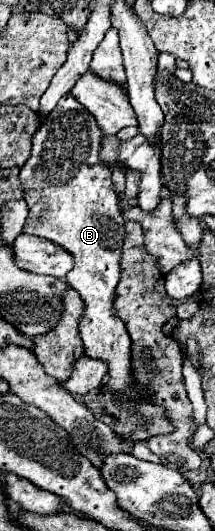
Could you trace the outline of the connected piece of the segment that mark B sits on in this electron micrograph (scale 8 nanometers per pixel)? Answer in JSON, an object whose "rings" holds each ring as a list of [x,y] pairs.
{"rings":[[[68,93],[60,99],[58,107],[48,115],[48,119],[38,127],[32,139],[30,159],[20,169],[20,181],[24,189],[24,201],[28,203],[28,219],[24,223],[24,233],[42,237],[56,243],[74,257],[74,269],[66,275],[66,283],[80,293],[84,301],[84,313],[80,317],[80,337],[84,343],[84,353],[92,359],[100,359],[108,365],[106,387],[112,391],[112,399],[118,405],[138,405],[144,401],[144,395],[136,391],[136,381],[132,379],[132,341],[122,323],[122,319],[112,311],[114,289],[120,273],[120,247],[124,237],[124,219],[118,213],[118,197],[112,189],[112,173],[100,163],[100,139],[102,131],[96,125],[96,119],[84,111],[84,107]]]}

